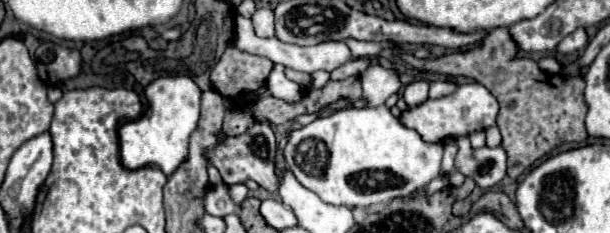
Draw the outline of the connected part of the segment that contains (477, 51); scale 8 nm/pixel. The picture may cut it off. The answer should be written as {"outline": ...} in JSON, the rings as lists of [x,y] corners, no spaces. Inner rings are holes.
{"outline":[[[495,28],[485,32],[481,46],[475,46],[471,50],[457,50],[439,58],[411,60],[411,66],[415,66],[417,70],[473,78],[497,98],[497,124],[503,136],[501,146],[509,156],[507,174],[511,178],[519,178],[527,168],[531,168],[537,160],[545,158],[557,146],[567,142],[583,144],[589,138],[585,130],[585,80],[581,76],[553,76],[543,72],[541,68],[533,68],[533,64],[535,62],[531,58],[517,58],[517,48],[507,28]]]}

